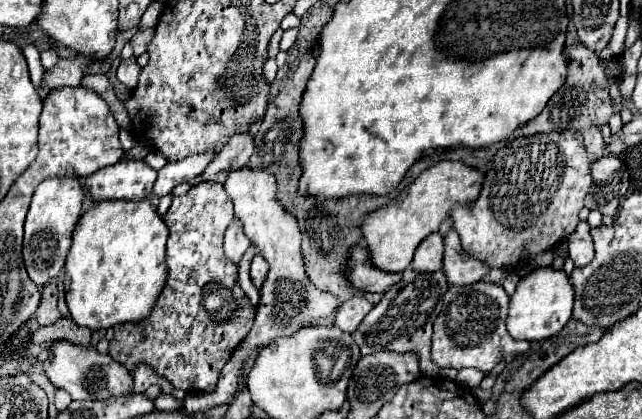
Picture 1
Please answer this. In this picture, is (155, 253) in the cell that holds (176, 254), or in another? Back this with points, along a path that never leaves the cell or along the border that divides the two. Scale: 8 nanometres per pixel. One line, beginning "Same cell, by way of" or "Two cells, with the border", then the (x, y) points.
Two cells, with the border (153, 308), (157, 304), (157, 299), (163, 287), (165, 287), (168, 277), (166, 242), (169, 236), (169, 228), (163, 221), (163, 218)

